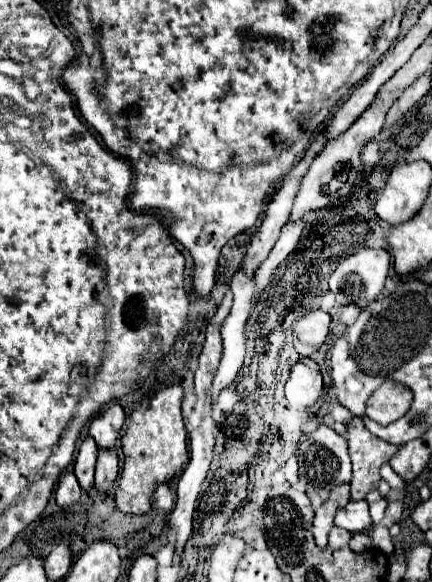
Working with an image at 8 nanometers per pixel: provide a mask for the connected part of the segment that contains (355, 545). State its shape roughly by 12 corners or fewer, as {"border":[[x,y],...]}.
{"border":[[366,532],[354,534],[350,548],[364,552],[372,548],[372,538]]}

